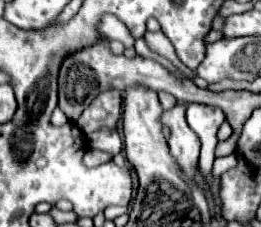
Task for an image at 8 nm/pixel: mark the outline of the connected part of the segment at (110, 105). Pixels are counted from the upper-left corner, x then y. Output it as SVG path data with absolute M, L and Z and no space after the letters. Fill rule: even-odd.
M106 90L96 96L96 100L86 108L76 126L84 134L92 134L100 128L116 128L116 122L122 116L122 94L118 90Z

